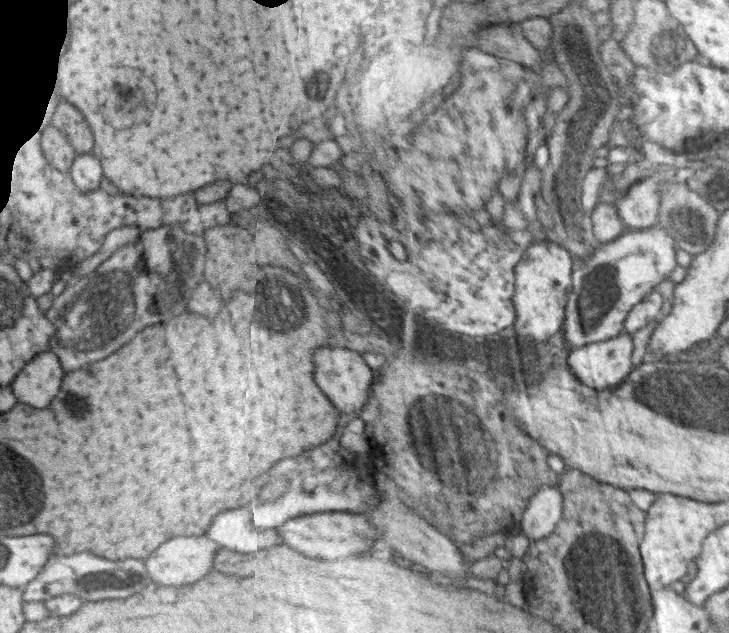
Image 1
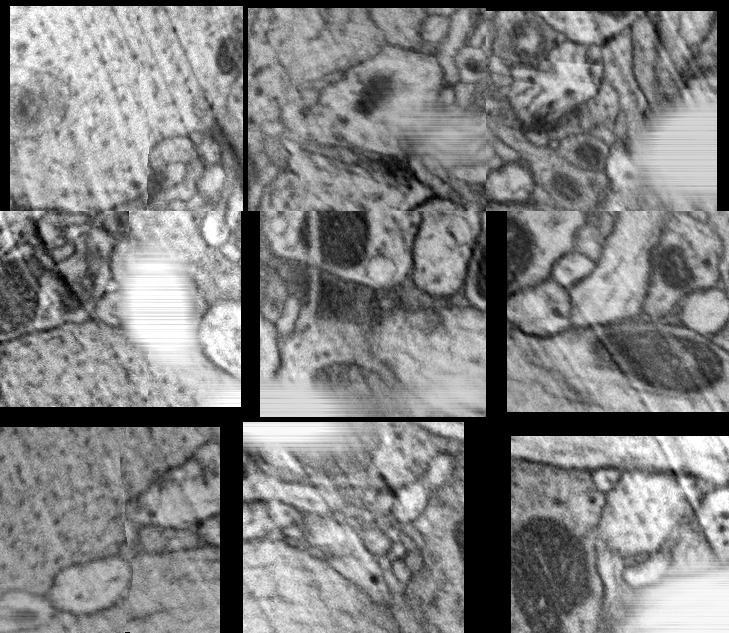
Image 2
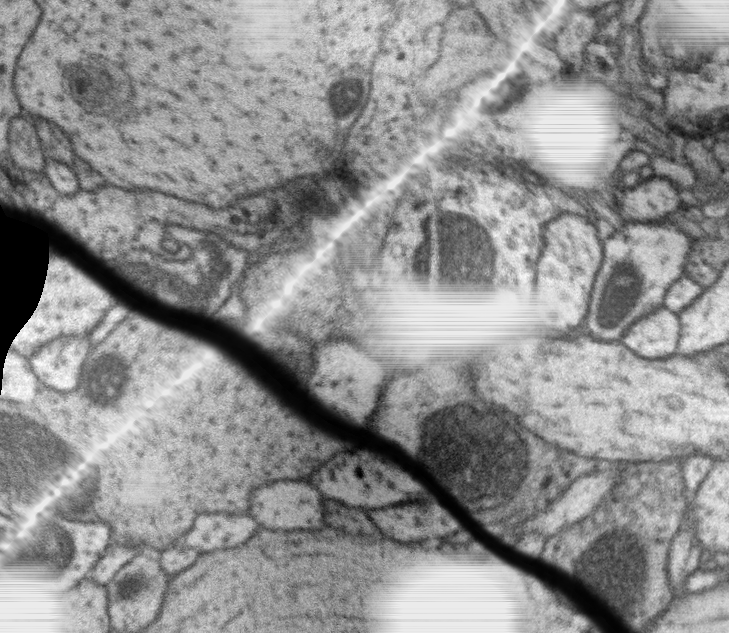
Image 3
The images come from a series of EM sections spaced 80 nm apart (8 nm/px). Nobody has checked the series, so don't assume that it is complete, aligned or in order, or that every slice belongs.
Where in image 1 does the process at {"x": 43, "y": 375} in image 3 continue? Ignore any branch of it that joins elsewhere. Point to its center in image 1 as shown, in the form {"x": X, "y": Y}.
{"x": 37, "y": 385}

